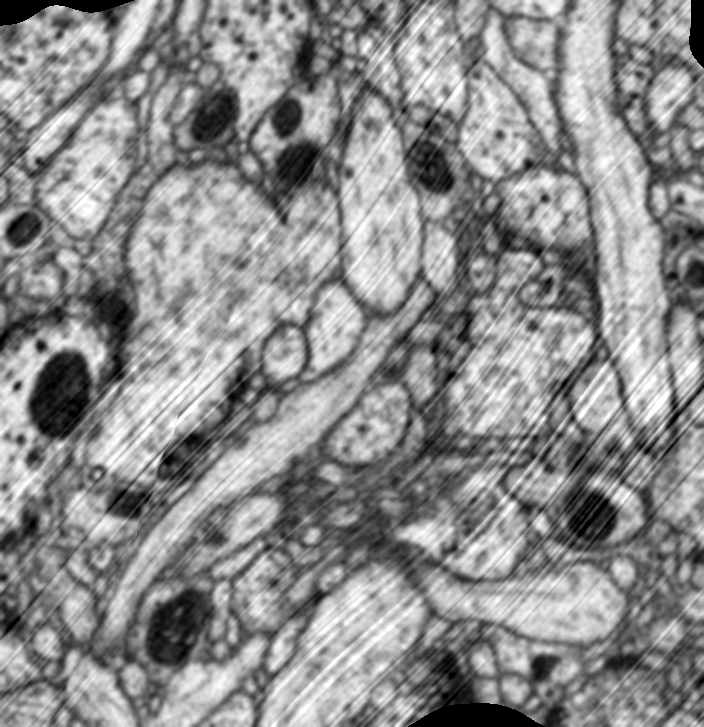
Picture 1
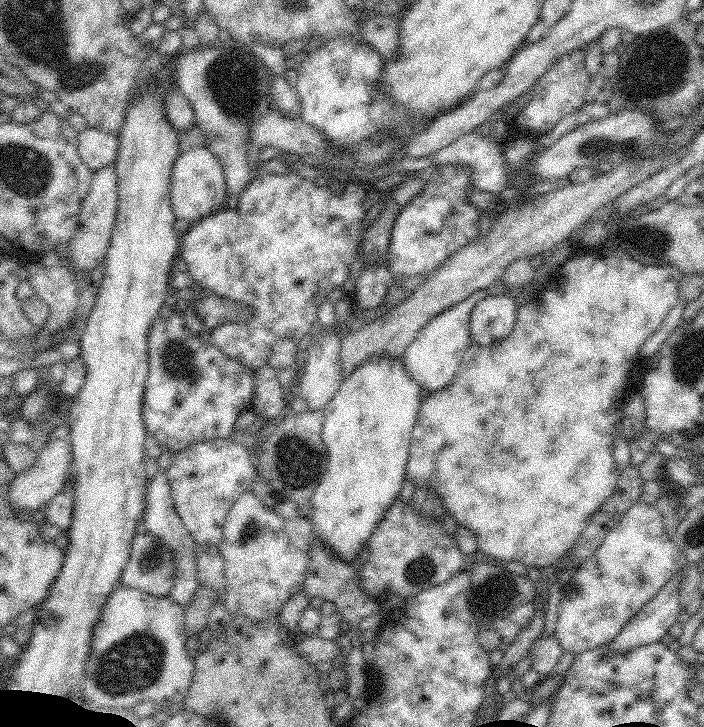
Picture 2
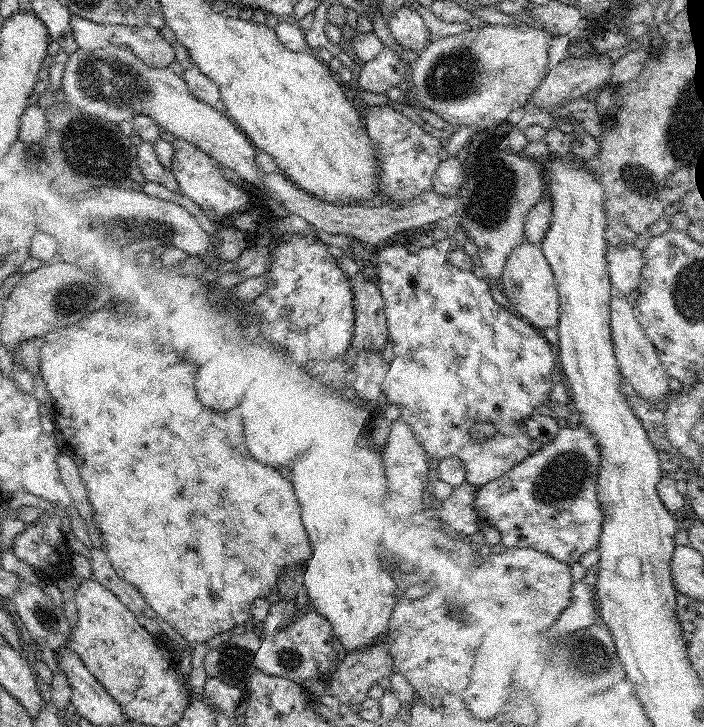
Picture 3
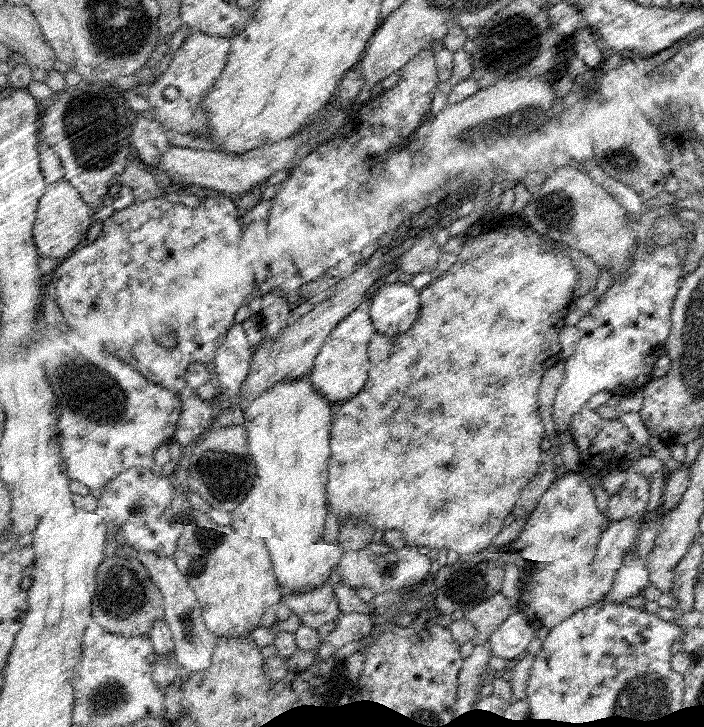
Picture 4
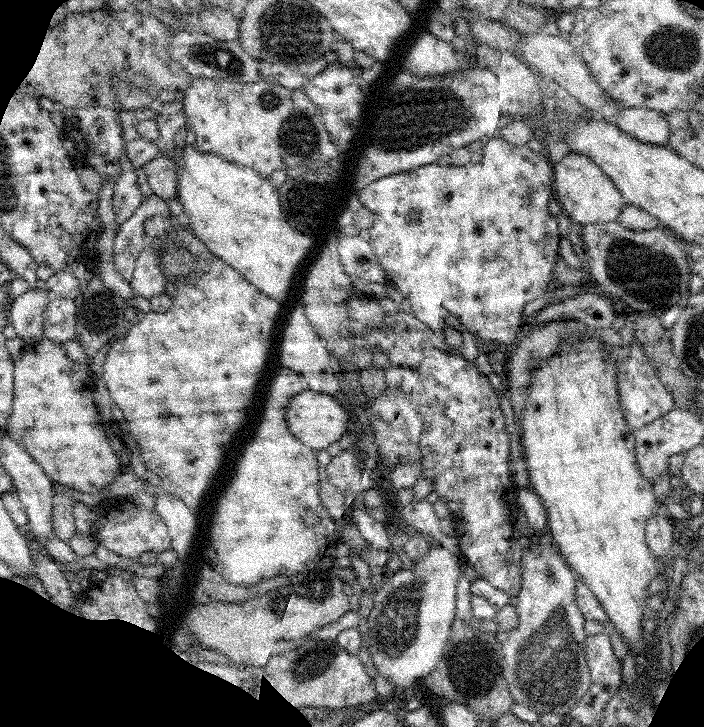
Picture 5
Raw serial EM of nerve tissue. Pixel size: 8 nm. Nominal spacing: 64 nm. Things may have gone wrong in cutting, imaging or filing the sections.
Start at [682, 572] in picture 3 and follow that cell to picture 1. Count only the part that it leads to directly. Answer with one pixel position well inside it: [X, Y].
[670, 87]

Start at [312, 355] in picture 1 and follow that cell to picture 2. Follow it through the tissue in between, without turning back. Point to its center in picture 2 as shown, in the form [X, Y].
[438, 352]

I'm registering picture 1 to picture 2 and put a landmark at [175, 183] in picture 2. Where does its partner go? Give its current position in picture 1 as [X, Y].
[617, 393]

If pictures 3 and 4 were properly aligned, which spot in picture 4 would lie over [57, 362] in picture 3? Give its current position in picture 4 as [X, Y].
[558, 274]

